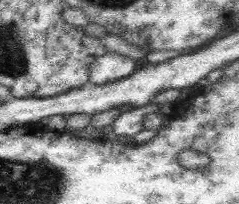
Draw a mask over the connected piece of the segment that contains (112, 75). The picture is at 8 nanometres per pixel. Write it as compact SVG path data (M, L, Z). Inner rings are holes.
M115 53L104 54L88 68L87 81L94 85L106 85L121 78L126 78L134 73L135 60L119 56Z

